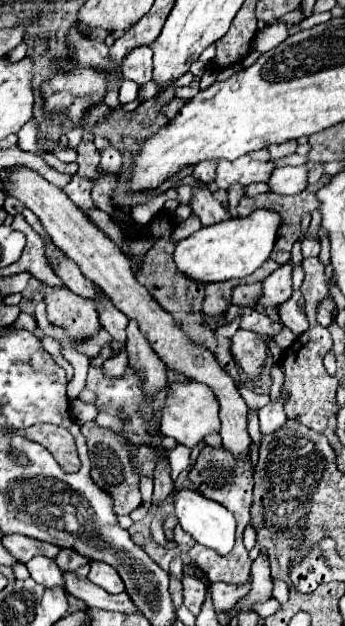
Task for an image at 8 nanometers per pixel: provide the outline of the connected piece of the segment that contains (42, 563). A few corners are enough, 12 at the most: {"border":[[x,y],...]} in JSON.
{"border":[[36,556],[26,564],[30,576],[46,586],[62,586],[54,560]]}

